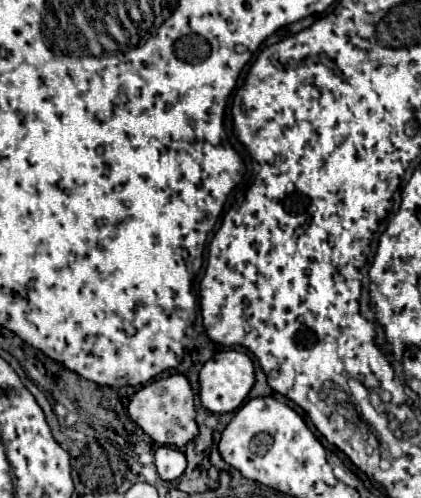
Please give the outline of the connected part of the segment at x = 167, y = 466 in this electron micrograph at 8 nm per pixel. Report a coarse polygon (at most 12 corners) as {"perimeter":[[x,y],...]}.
{"perimeter":[[158,447],[156,469],[164,481],[184,473],[180,449]]}

